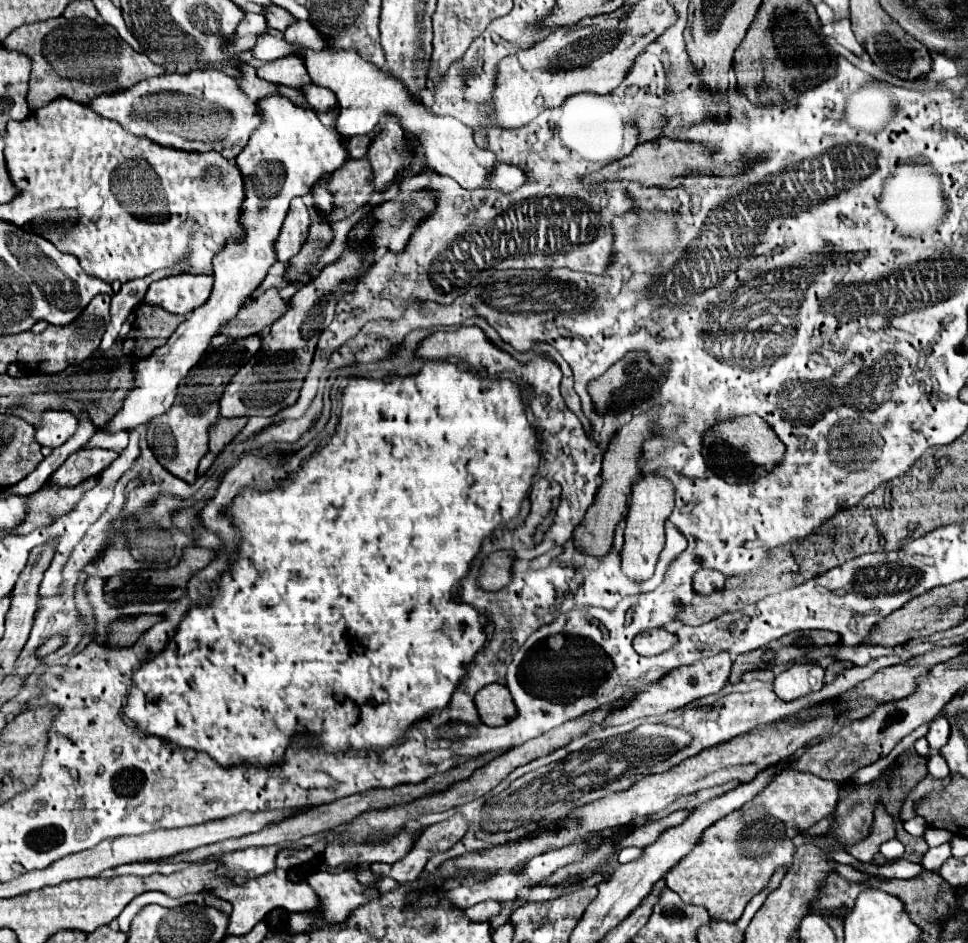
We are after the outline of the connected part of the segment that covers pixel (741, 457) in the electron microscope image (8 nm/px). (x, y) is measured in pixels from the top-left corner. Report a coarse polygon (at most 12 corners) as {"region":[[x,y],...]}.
{"region":[[759,415],[719,419],[703,435],[711,473],[761,477],[785,445]]}

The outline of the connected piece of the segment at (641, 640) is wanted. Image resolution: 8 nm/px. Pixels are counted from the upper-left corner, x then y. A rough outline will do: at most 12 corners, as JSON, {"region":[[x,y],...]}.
{"region":[[649,629],[633,639],[643,657],[659,655],[677,643],[665,629]]}

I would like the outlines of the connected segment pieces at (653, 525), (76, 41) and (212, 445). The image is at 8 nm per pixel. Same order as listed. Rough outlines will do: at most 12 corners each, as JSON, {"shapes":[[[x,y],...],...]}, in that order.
{"shapes":[[[661,473],[631,485],[621,567],[649,579],[675,507]],[[49,19],[3,47],[33,61],[29,109],[163,75],[111,25]],[[247,417],[219,419],[209,435],[209,453],[199,463],[205,475],[215,457],[247,425]]]}

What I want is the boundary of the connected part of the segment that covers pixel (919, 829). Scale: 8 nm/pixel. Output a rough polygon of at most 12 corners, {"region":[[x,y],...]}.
{"region":[[919,817],[909,819],[903,827],[911,835],[923,835],[927,823]]}

